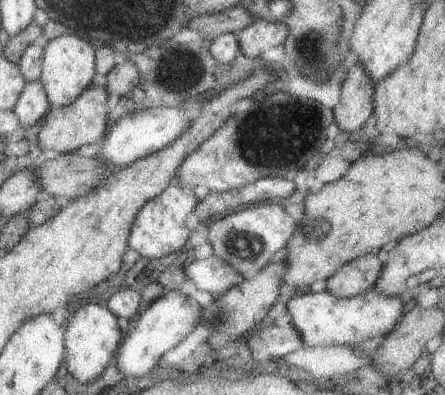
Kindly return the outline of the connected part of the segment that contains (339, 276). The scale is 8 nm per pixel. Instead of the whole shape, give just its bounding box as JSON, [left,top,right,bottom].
[325,253,382,298]

